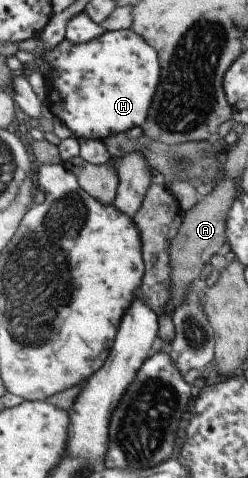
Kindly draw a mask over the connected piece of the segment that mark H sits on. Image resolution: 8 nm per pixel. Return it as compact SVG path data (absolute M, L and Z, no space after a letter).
M132 28L104 32L86 43L77 44L66 38L42 53L41 62L49 64L53 70L53 74L46 77L46 102L54 117L77 138L98 141L112 139L112 135L125 133L134 127L142 128L152 111L163 73L159 51Z

